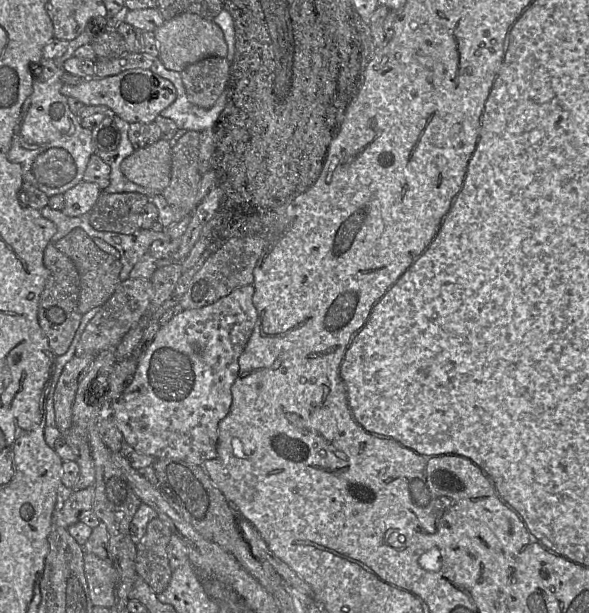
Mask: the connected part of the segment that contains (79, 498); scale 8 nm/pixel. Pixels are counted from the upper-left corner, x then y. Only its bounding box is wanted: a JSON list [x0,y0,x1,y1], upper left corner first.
[54,486,94,529]

